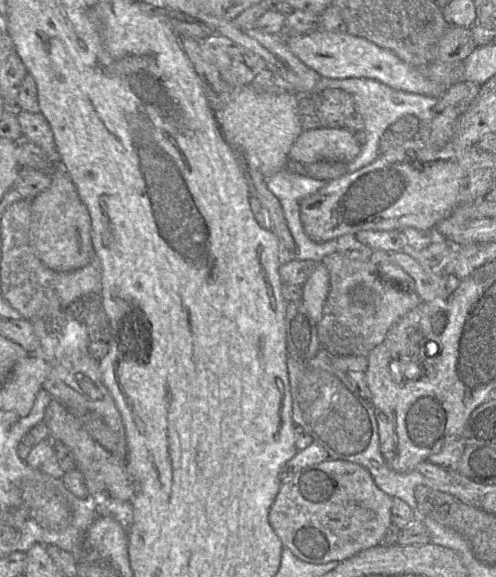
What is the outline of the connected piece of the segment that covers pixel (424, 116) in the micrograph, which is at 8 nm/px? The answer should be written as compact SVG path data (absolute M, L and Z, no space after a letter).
M321 77L315 93L320 93L325 89L339 88L350 93L354 100L356 111L363 117L366 129L366 142L361 145L360 153L348 165L348 172L360 169L379 156L379 143L385 131L401 117L411 114L416 116L421 124L427 123L432 117L432 109L438 98L396 90L375 79L370 78L343 78L333 79Z

